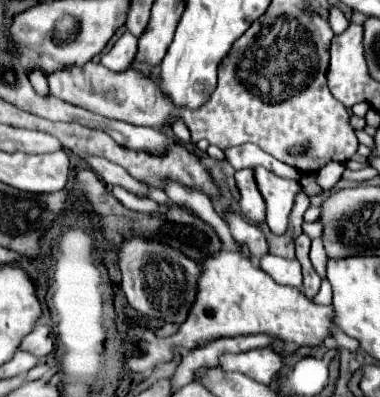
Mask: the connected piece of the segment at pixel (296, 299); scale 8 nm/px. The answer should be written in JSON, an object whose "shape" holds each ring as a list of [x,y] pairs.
{"shape":[[[220,251],[216,257],[208,257],[208,261],[200,263],[200,281],[196,301],[180,325],[180,331],[168,339],[158,339],[154,331],[134,327],[130,333],[134,341],[140,341],[140,355],[132,355],[128,359],[128,367],[134,373],[150,375],[158,363],[166,363],[174,357],[176,351],[190,351],[200,341],[210,337],[236,337],[250,333],[270,333],[286,343],[302,345],[320,345],[322,339],[330,335],[332,323],[332,307],[312,303],[302,291],[286,285],[278,285],[266,271],[244,257],[238,251]]]}

